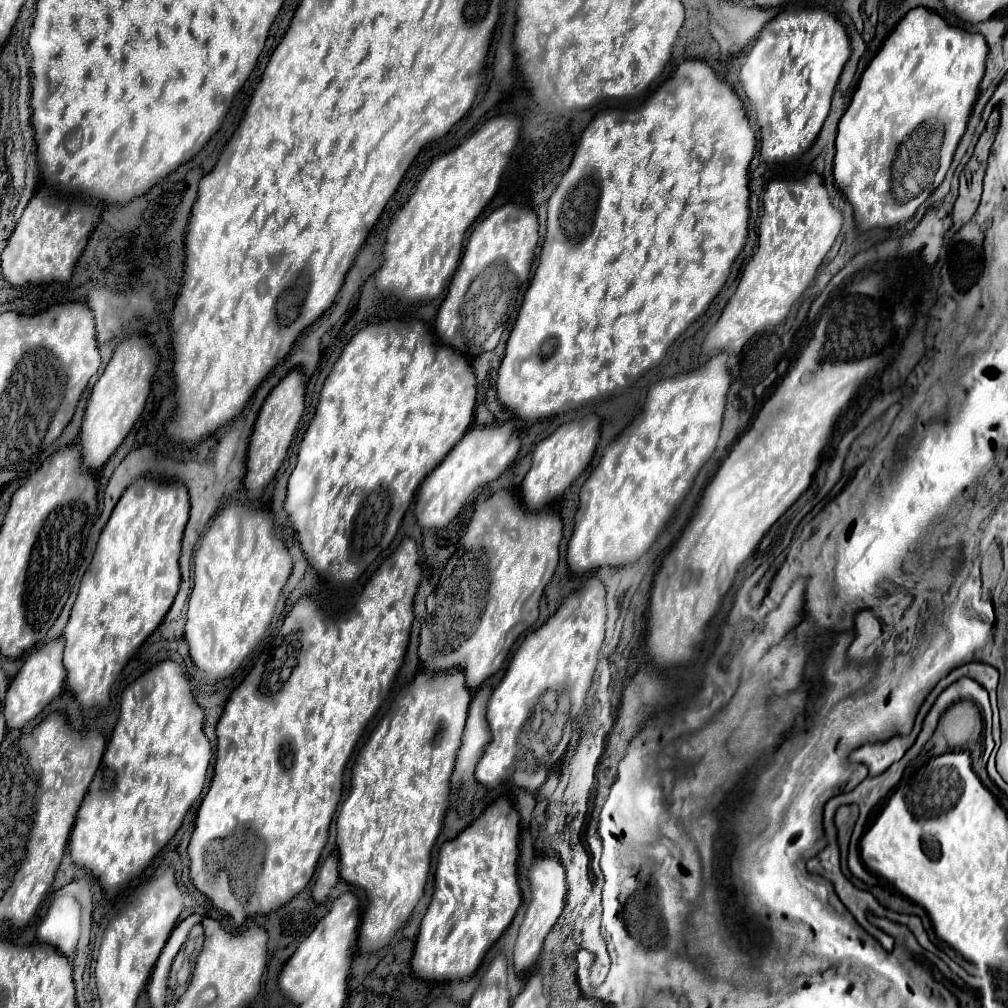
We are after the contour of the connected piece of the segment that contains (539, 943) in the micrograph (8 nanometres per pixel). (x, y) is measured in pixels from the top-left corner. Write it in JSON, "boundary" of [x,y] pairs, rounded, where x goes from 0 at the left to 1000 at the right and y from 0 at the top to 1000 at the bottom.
{"boundary":[[[553,850],[531,852],[527,862],[525,862],[525,876],[527,876],[527,896],[523,900],[521,912],[517,916],[517,922],[515,922],[515,928],[513,928],[513,934],[511,934],[509,957],[511,957],[513,965],[523,963],[533,953],[543,926],[547,924],[547,920],[551,918],[551,914],[555,912],[555,908],[559,904],[559,894],[561,894],[561,888],[563,888],[561,862],[559,862],[559,858]]]}

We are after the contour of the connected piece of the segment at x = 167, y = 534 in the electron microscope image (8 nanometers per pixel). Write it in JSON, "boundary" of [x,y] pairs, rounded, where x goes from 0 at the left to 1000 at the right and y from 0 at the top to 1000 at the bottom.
{"boundary":[[[148,473],[132,477],[106,517],[78,582],[64,622],[66,682],[80,703],[104,701],[110,682],[130,650],[158,622],[178,586],[178,547],[188,515],[188,489],[182,479],[158,479]]]}

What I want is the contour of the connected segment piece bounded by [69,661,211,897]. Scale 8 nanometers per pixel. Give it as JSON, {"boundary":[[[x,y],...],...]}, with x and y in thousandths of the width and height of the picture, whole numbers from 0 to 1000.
{"boundary":[[[162,656],[158,660],[154,660],[152,664],[148,664],[144,670],[140,670],[136,676],[132,676],[128,682],[124,682],[124,686],[120,688],[120,709],[118,709],[118,715],[112,723],[112,731],[106,739],[106,745],[102,749],[102,761],[100,761],[100,767],[94,769],[84,793],[82,793],[82,799],[78,801],[76,805],[76,814],[72,818],[72,824],[70,824],[70,832],[68,832],[68,846],[70,846],[70,852],[74,858],[78,860],[84,860],[88,862],[100,876],[102,884],[106,890],[112,890],[116,886],[118,880],[122,880],[126,874],[138,870],[144,860],[152,854],[152,850],[168,836],[168,832],[176,826],[176,822],[180,820],[182,816],[182,811],[184,807],[188,805],[188,801],[193,797],[193,793],[199,789],[201,785],[201,779],[203,779],[203,771],[205,771],[205,761],[207,761],[207,755],[209,755],[209,739],[207,739],[207,733],[203,731],[201,727],[201,705],[199,701],[193,697],[191,689],[189,689],[189,684],[188,684],[188,676],[184,674],[178,658],[174,656]]]}

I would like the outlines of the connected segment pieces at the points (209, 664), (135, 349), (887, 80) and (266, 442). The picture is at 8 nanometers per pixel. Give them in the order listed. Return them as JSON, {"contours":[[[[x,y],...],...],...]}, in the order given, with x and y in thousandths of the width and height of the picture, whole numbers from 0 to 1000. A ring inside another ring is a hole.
{"contours":[[[[229,499],[213,511],[193,549],[193,580],[184,620],[189,654],[209,676],[231,670],[261,634],[287,568],[289,553],[273,531],[271,509]]],[[[132,332],[116,342],[108,362],[94,380],[90,394],[86,398],[86,406],[78,430],[80,459],[84,465],[88,467],[100,465],[106,459],[106,455],[116,447],[116,443],[122,439],[122,436],[126,434],[126,430],[142,410],[154,366],[156,366],[156,354],[150,340],[144,334]]],[[[918,7],[904,9],[880,37],[874,51],[858,68],[832,120],[828,142],[828,182],[846,203],[848,221],[854,229],[868,225],[882,227],[902,219],[918,201],[922,189],[934,184],[967,104],[977,72],[977,57],[979,41],[975,35],[943,27],[936,17]],[[914,118],[934,118],[934,126],[938,126],[938,138],[934,138],[934,150],[930,150],[930,174],[926,174],[922,189],[910,193],[906,201],[886,201],[886,193],[882,193],[882,162],[886,162],[890,150],[870,150],[870,146],[892,146],[894,138]]],[[[287,368],[263,396],[263,400],[257,408],[257,414],[253,418],[253,426],[249,430],[247,447],[245,447],[245,469],[243,469],[243,477],[241,477],[249,495],[253,495],[261,489],[261,485],[269,479],[275,465],[279,463],[279,459],[285,451],[285,445],[291,438],[293,424],[301,412],[301,406],[303,406],[303,378],[297,368]]]]}

